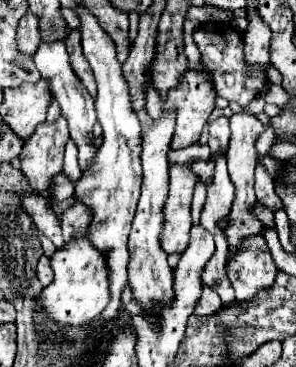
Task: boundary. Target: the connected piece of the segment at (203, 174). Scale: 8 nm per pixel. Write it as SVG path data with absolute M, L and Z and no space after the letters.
M212 154L212 156L208 156L206 160L202 160L202 158L192 158L192 160L188 162L188 168L192 170L196 182L202 182L206 188L208 188L210 182L212 182L216 158L218 158L218 154Z

